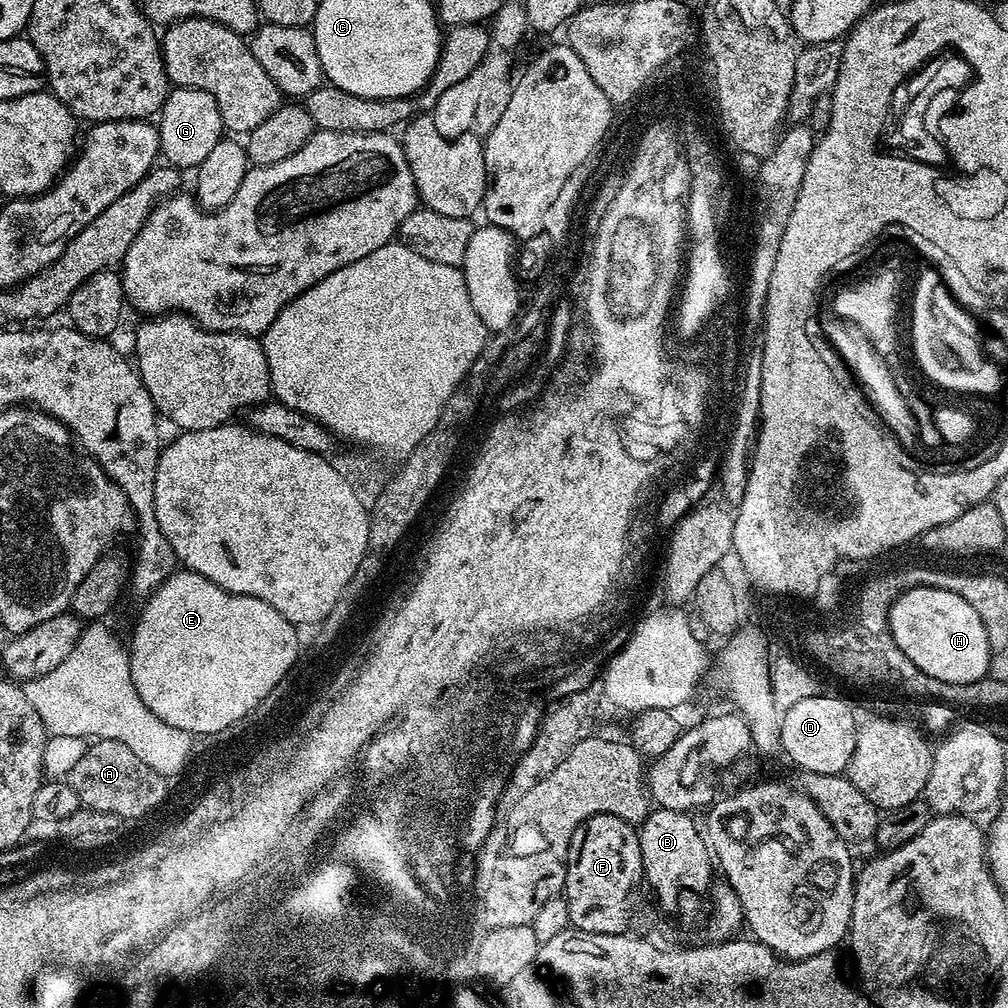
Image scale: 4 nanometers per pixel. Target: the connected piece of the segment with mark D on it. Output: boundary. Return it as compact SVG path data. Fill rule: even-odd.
M817 694L802 698L802 702L783 709L780 716L780 752L788 755L801 768L801 773L839 776L853 754L857 727L858 719L842 697Z

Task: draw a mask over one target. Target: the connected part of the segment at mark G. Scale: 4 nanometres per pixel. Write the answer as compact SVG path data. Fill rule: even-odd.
M173 87L168 93L166 102L158 113L160 129L160 156L171 167L181 170L194 170L206 157L210 150L218 146L226 129L222 122L222 114L218 114L218 102L214 102L214 94L206 94L206 90Z

